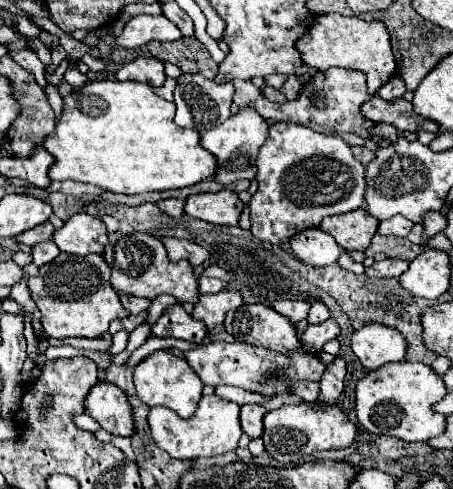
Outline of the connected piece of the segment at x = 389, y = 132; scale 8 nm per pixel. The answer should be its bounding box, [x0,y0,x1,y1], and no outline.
[371,124,399,144]

